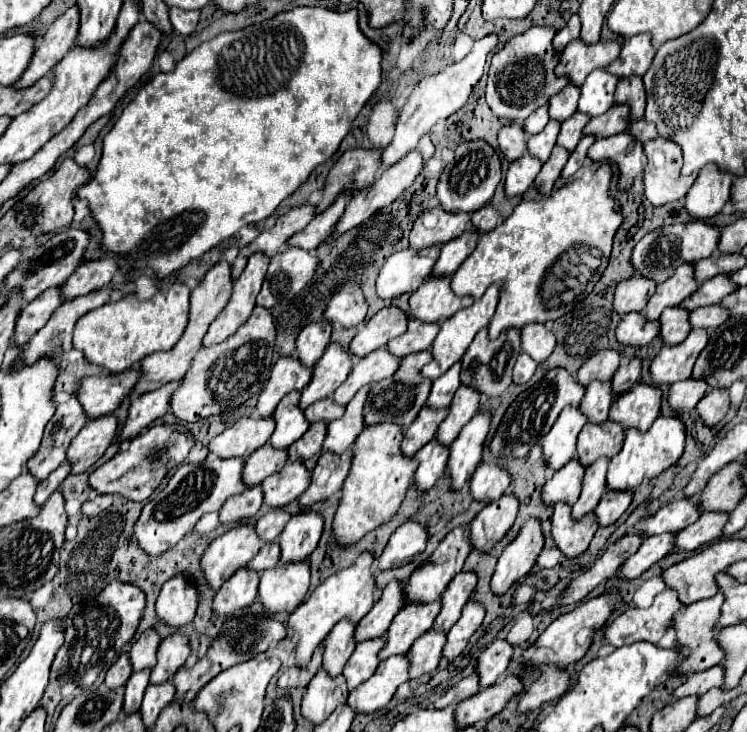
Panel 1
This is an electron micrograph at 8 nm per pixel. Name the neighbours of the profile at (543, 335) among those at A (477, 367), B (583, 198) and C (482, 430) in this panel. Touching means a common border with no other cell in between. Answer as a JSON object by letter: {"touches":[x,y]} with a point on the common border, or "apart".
{"A":{"touches":[520,341]},"B":{"touches":[534,321]},"C":"apart"}

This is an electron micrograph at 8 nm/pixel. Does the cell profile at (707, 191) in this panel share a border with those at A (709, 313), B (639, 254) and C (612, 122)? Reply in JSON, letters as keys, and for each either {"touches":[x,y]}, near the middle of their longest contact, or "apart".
{"A":"apart","B":{"touches":[701,219]},"C":"apart"}

